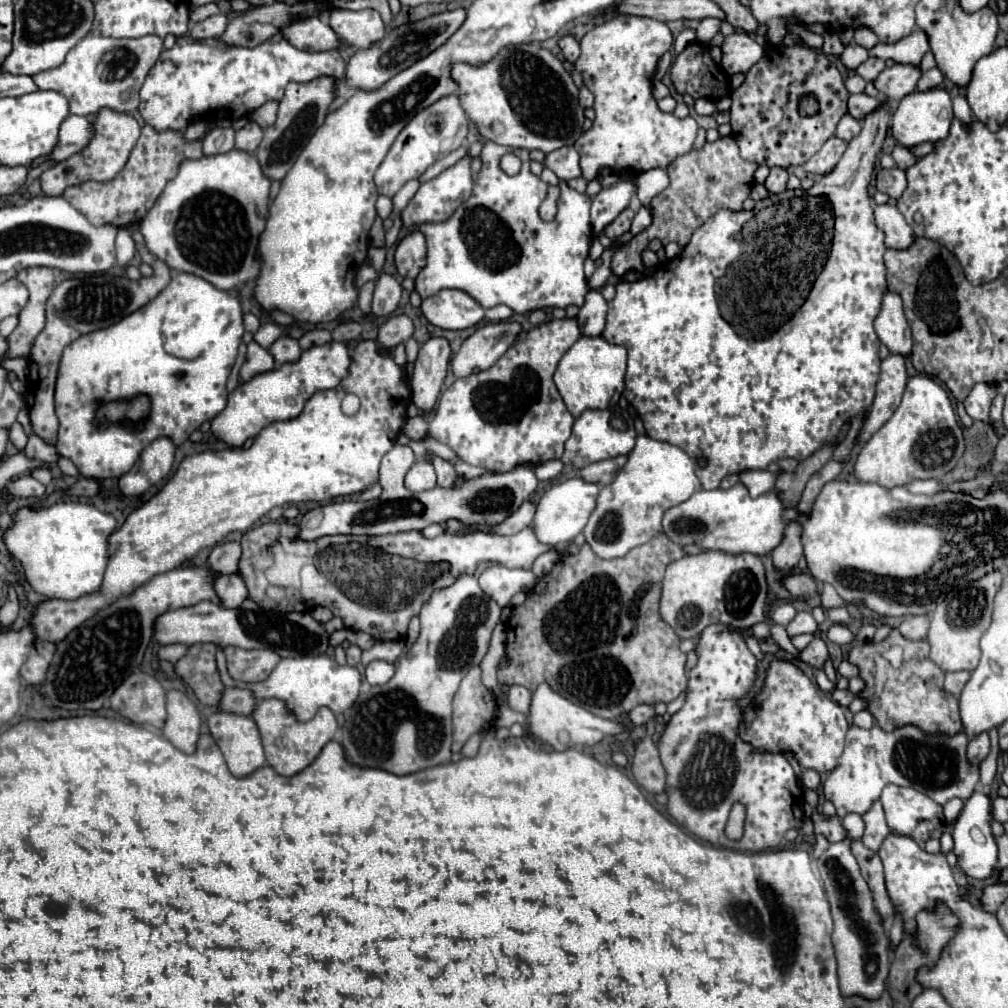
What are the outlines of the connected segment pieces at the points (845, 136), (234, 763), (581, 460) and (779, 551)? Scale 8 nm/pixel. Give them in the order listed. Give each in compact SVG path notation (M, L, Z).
M845 114L845 116L841 118L841 122L839 122L839 126L837 126L835 136L841 138L841 140L853 140L859 132L861 132L861 122L855 120L853 116Z
M215 712L207 720L207 730L223 752L223 758L233 776L243 778L265 766L261 738L255 722L249 716Z
M615 406L607 410L587 410L575 420L573 434L565 444L565 454L563 454L565 464L571 464L573 468L583 468L599 460L627 456L633 450L637 434L635 434L631 416L627 412L611 412L611 410L621 410L621 408Z
M789 522L783 534L781 544L771 552L775 568L781 572L791 572L791 568L797 566L799 558L803 556L803 544L801 544L801 522Z

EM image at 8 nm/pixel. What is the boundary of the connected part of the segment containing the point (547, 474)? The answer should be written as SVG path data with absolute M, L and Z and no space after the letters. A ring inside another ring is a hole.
M549 460L549 462L541 462L535 466L535 474L539 480L551 480L557 474L561 474L561 470L563 470L561 460Z

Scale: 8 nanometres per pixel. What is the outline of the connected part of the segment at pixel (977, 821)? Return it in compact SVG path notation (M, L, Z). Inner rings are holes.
M975 792L975 796L971 796L971 800L965 800L965 808L953 824L953 840L955 840L953 852L957 856L957 864L968 877L973 879L986 879L997 868L997 844L995 844L995 838L989 828L991 818L993 818L991 816L991 798L981 792Z

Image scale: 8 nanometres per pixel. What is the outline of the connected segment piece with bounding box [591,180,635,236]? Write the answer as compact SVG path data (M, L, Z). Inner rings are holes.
M623 180L615 186L603 188L591 204L591 226L593 234L599 236L607 224L611 224L631 202L635 196L635 184L631 180Z

